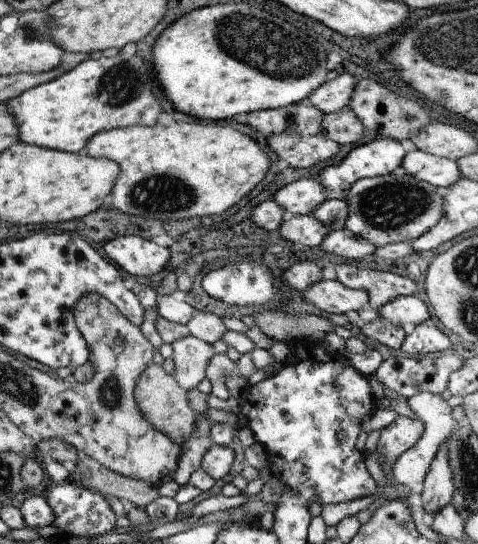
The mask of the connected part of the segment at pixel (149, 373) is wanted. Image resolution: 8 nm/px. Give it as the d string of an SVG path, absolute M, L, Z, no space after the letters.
M152 362L146 367L135 386L134 398L145 419L174 442L184 444L191 436L197 414L190 406L187 390L178 384L174 376L167 374L162 365Z

